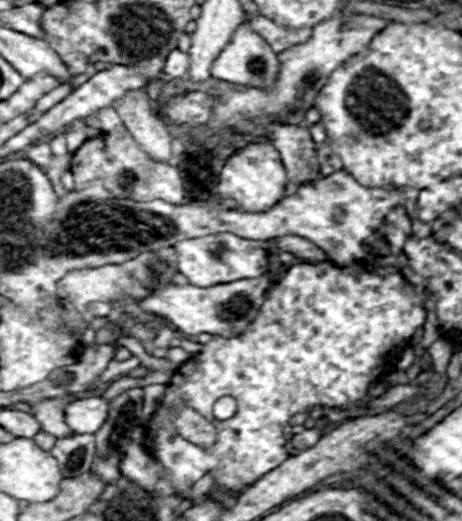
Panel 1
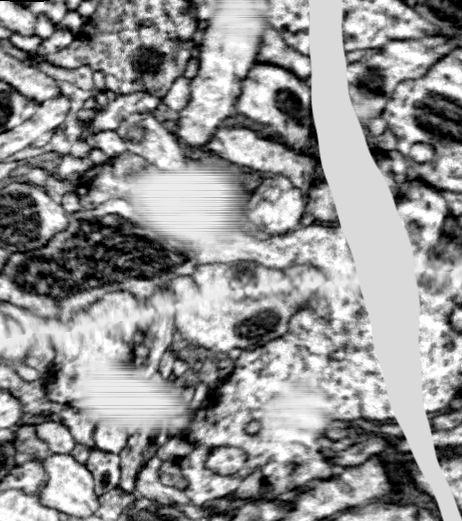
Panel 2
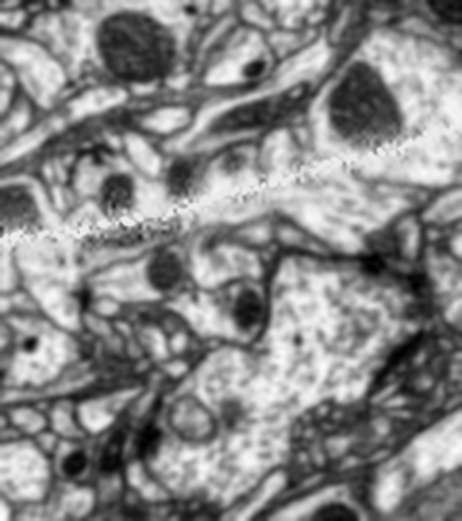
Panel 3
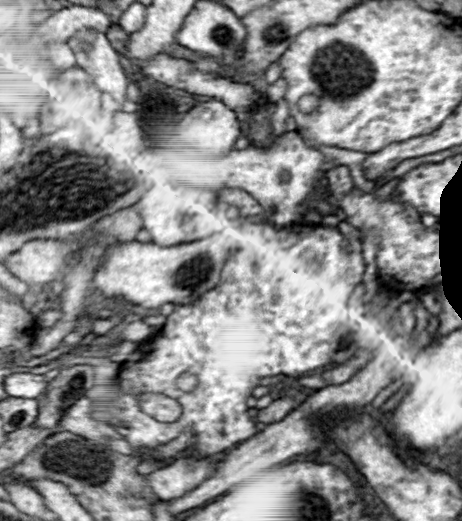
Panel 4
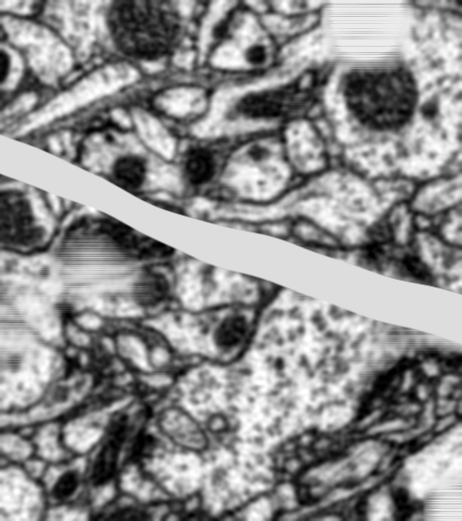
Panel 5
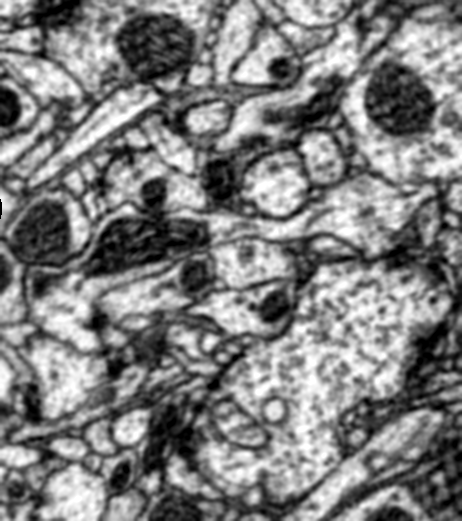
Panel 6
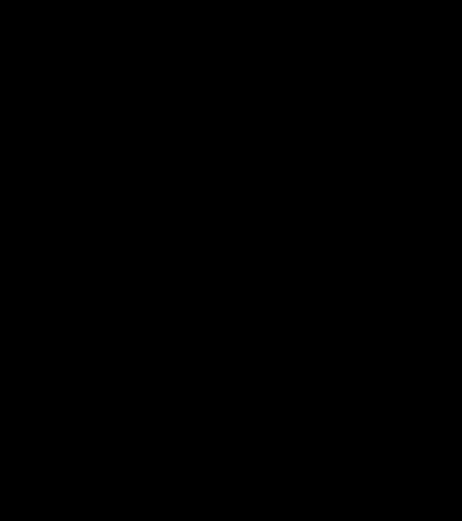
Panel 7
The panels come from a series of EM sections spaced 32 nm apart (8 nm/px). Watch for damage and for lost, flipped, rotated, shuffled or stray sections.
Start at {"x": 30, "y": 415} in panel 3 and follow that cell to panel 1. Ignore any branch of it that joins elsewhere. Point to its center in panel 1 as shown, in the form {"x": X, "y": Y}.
{"x": 20, "y": 425}

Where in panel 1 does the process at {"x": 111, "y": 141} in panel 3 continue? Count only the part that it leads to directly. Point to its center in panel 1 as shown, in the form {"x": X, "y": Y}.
{"x": 110, "y": 120}

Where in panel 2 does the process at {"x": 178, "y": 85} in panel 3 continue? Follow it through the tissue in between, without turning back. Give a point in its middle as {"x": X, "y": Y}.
{"x": 176, "y": 100}

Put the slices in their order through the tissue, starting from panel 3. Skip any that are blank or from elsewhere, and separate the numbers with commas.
3, 5, 6, 1, 4, 2

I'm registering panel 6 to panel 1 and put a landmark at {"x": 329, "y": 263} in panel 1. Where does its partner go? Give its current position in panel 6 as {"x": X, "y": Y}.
{"x": 358, "y": 258}

